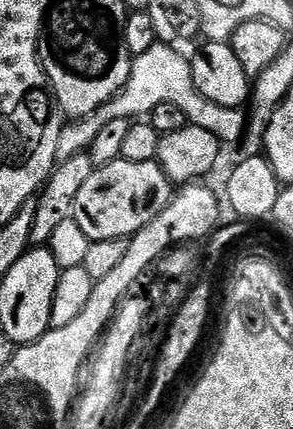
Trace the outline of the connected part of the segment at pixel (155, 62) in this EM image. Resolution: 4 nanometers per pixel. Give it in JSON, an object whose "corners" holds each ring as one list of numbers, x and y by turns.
{"corners":[[158,43,151,47,151,51,143,51,143,55,132,58,133,66,127,83,107,103,103,103,91,115,78,117,62,124,59,131,59,144,55,147,58,162,71,159,79,153,84,153,95,143,95,135,111,119,141,119,152,113,159,103,175,103,175,107,183,110,186,122,195,127,203,127,203,131,211,131,222,143,228,141,240,142,247,132,247,117,241,109,219,107,203,95,193,82,193,67,188,56,180,53,180,48,169,43]]}

